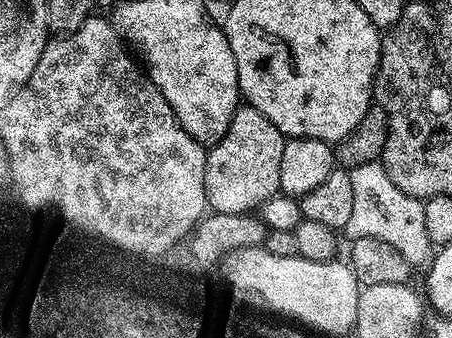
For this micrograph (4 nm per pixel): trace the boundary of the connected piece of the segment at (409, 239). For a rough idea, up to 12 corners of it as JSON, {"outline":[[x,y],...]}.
{"outline":[[380,162],[349,169],[351,241],[380,238],[429,265],[423,201]]}

